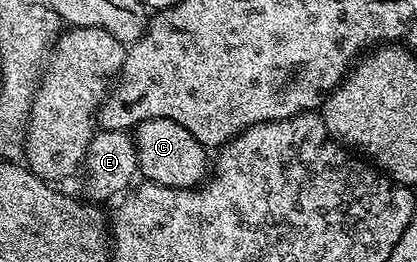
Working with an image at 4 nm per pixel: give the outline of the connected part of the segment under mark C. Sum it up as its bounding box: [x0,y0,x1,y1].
[132,119,210,189]

